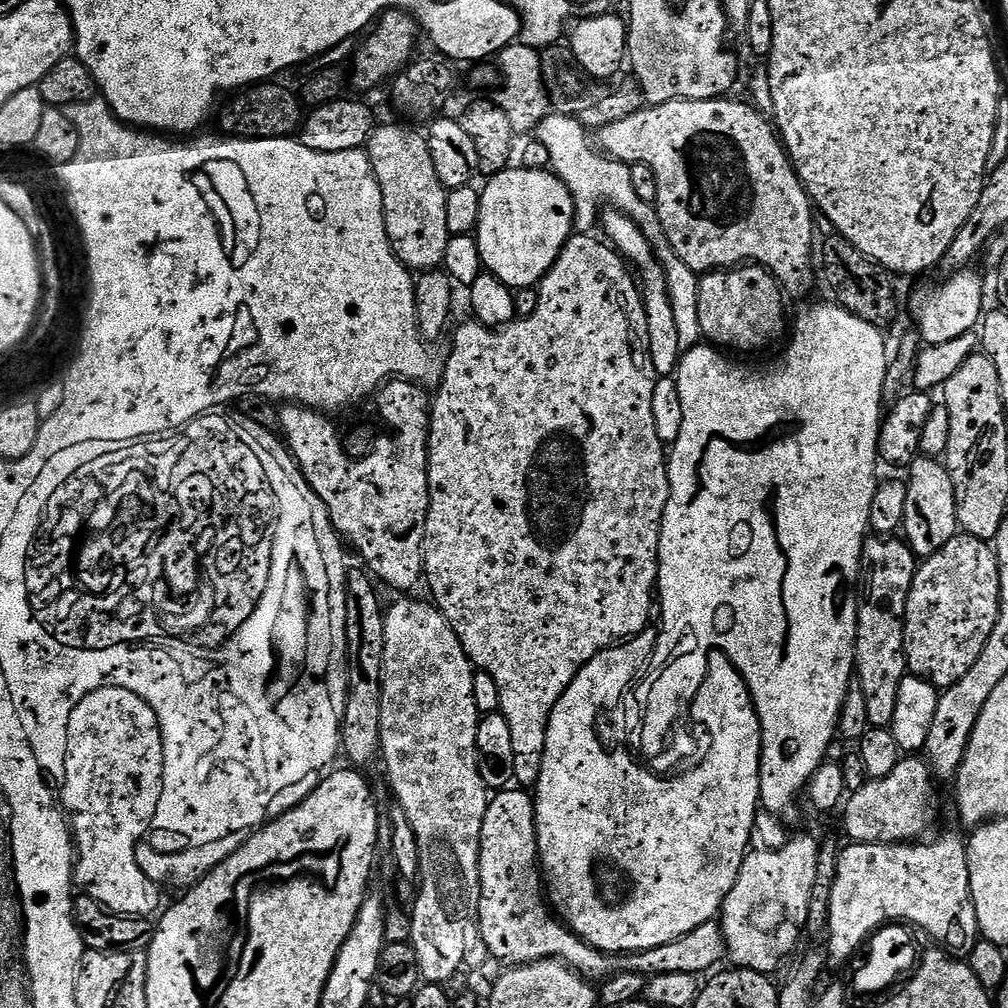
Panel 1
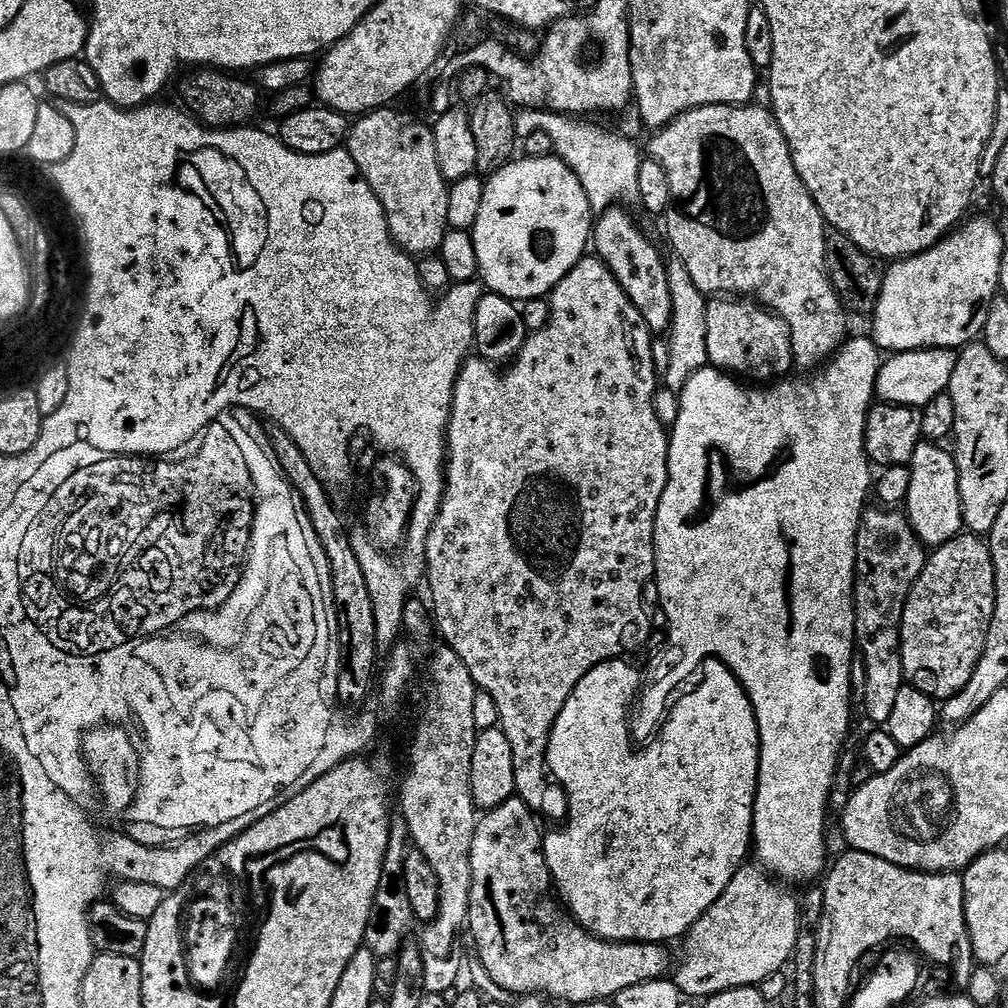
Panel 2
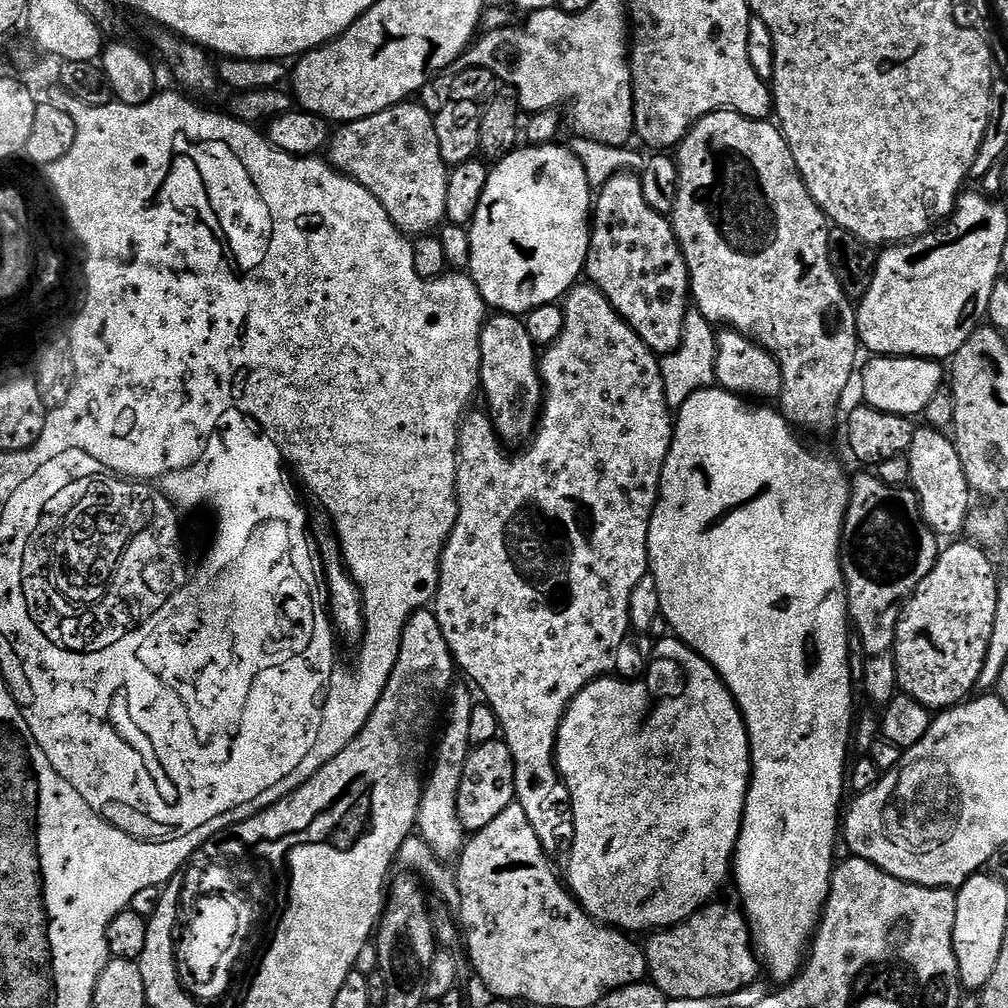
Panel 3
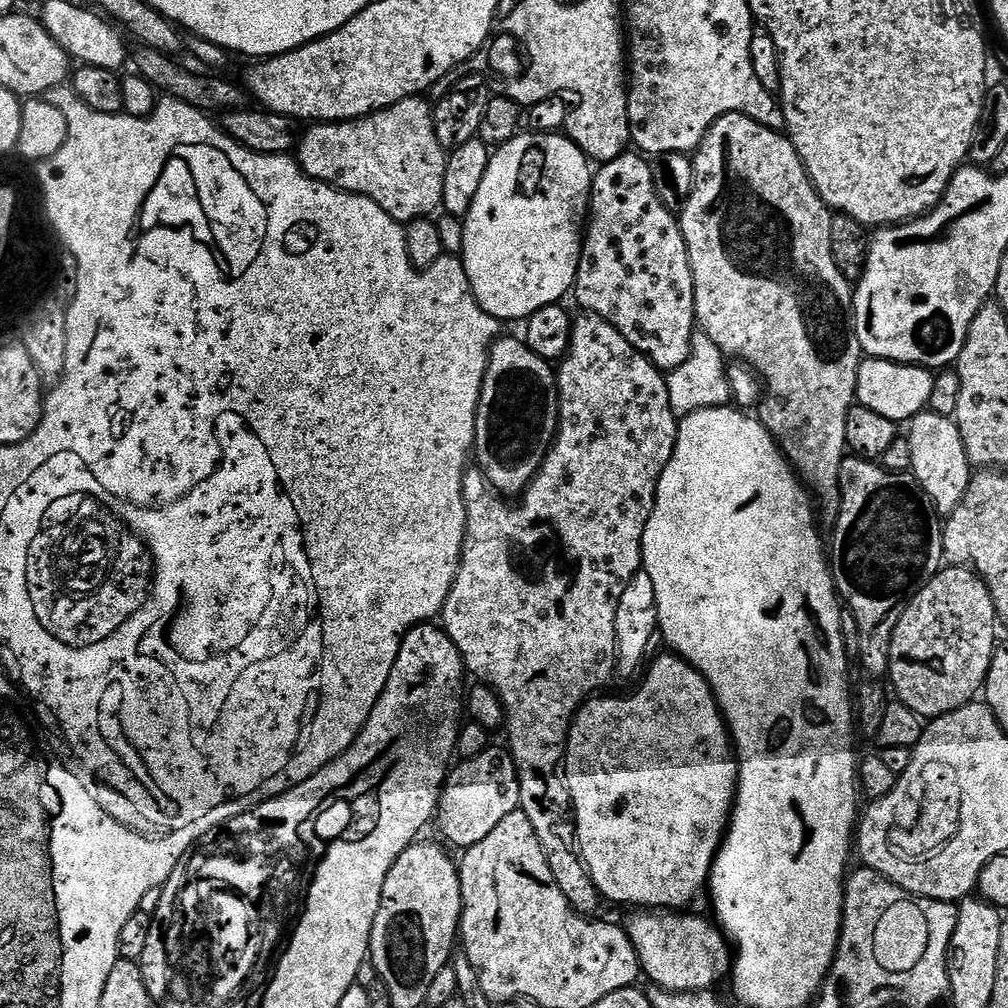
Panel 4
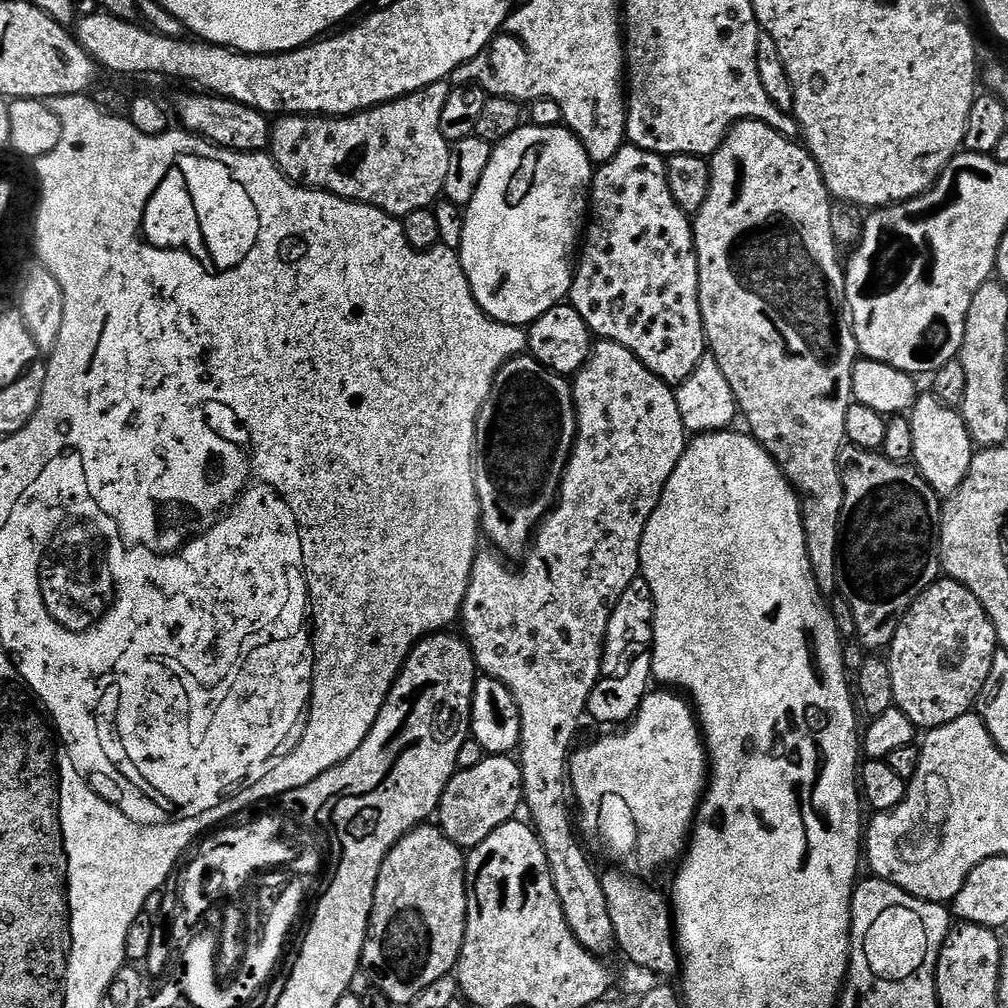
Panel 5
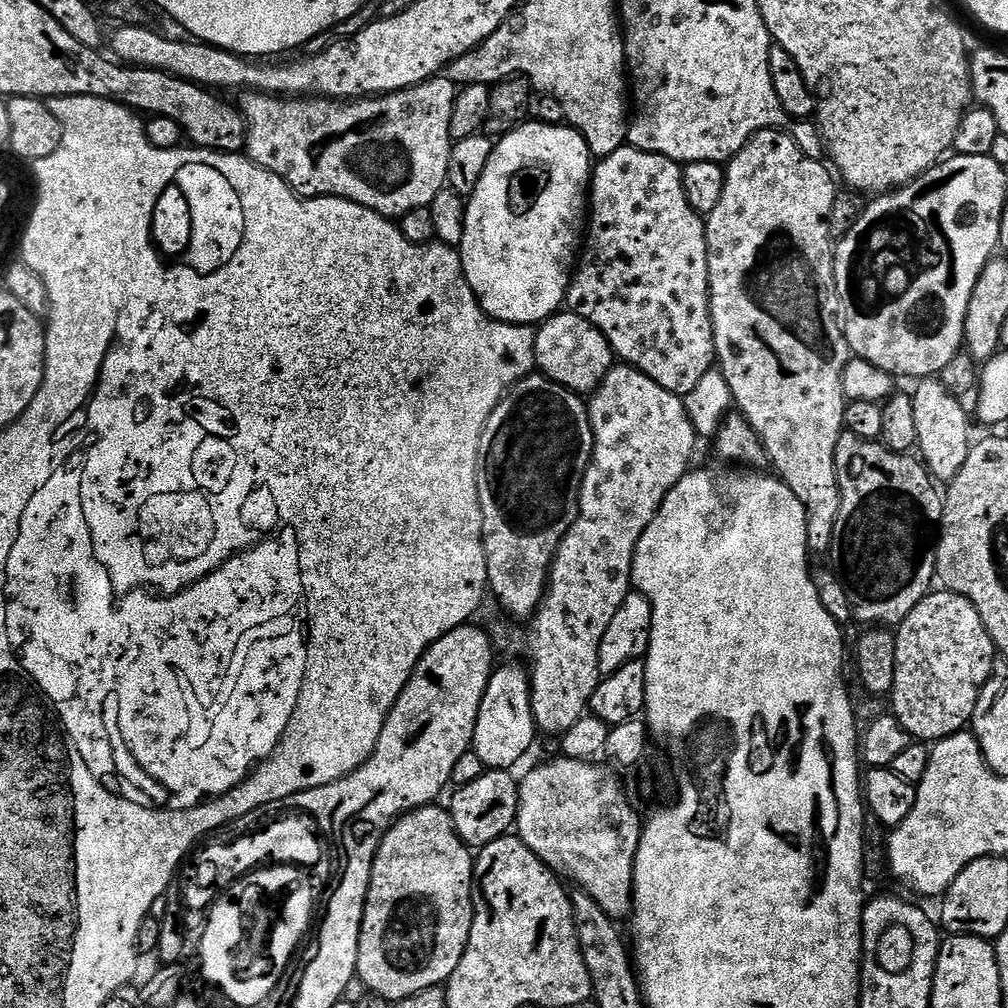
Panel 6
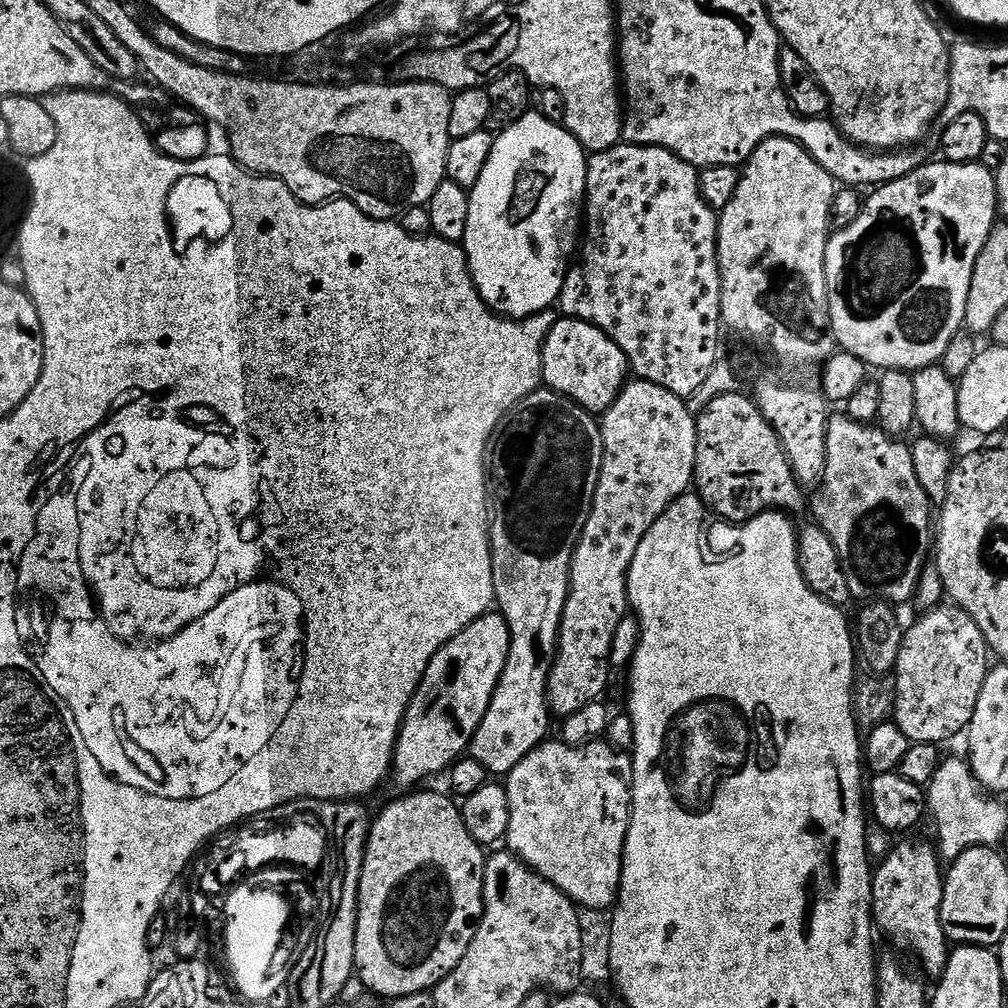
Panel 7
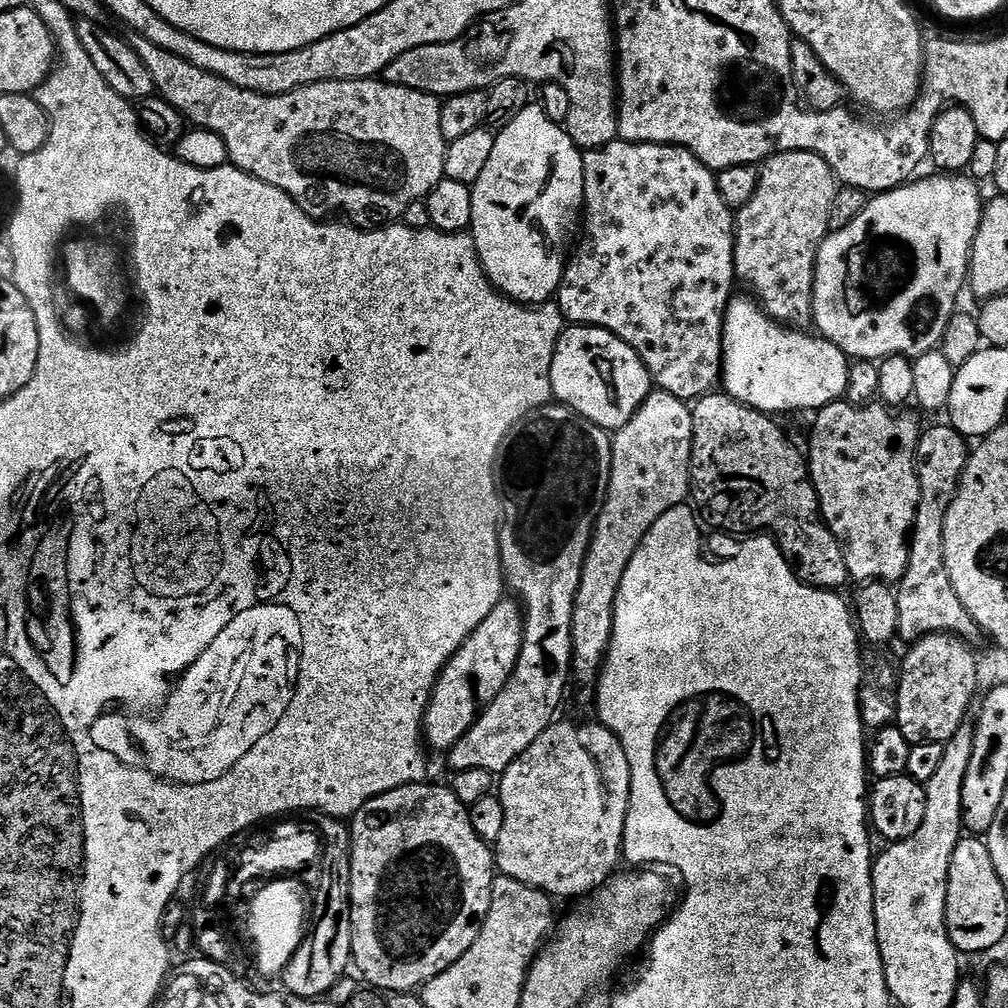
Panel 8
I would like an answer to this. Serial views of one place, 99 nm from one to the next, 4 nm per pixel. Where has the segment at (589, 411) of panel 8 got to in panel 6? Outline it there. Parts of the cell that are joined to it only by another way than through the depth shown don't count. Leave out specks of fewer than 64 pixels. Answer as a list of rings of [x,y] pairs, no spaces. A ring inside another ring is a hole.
[[[561,310],[536,328],[536,368],[555,384],[577,394],[595,392],[605,372],[613,367],[614,353],[608,339],[586,318]]]

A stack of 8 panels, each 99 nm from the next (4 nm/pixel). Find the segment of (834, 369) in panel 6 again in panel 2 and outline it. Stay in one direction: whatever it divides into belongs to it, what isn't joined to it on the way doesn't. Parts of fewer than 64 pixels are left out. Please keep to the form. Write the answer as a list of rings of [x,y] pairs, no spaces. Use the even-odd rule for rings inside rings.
[[[715,104],[705,108],[695,108],[684,112],[673,124],[667,124],[659,129],[656,136],[646,144],[646,152],[651,159],[657,160],[666,170],[666,176],[670,178],[670,190],[672,191],[672,207],[667,213],[668,240],[672,243],[675,259],[680,260],[686,266],[690,278],[694,278],[694,286],[705,298],[716,298],[721,294],[727,294],[732,298],[755,298],[763,304],[769,312],[783,318],[792,335],[792,355],[795,363],[804,368],[819,369],[821,365],[832,359],[840,351],[845,343],[848,332],[848,320],[846,309],[840,303],[840,295],[834,290],[834,286],[828,277],[826,266],[826,246],[828,245],[829,229],[826,227],[824,215],[818,210],[814,198],[808,187],[802,182],[798,170],[794,166],[794,158],[782,130],[778,126],[775,116],[767,107],[737,106],[734,104]]]

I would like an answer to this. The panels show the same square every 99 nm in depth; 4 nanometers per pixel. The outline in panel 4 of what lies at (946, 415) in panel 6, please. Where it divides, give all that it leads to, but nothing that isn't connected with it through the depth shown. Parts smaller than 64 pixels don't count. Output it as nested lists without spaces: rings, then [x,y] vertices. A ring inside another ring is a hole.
[[[931,410],[919,412],[907,425],[906,438],[910,442],[911,475],[916,477],[916,481],[920,483],[941,517],[951,516],[958,502],[962,502],[974,475],[955,419],[934,414]]]

